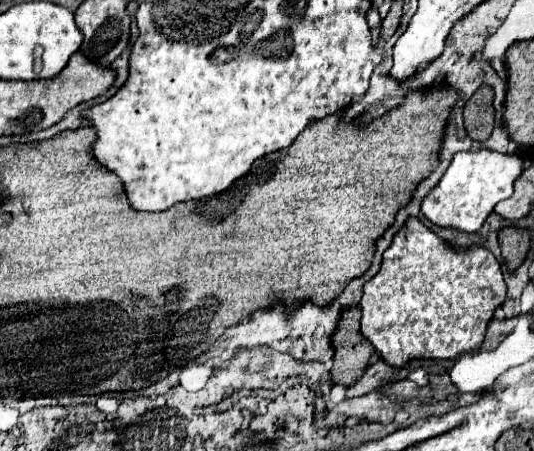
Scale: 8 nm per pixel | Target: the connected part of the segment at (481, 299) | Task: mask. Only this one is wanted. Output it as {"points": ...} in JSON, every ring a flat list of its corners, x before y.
{"points":[[409,218,385,250,379,272,363,286,363,298,359,302,363,310,361,332,391,366,405,366,413,358,457,358,481,346,485,326,493,318,495,308,503,304,505,292,501,264,495,264,495,256,487,248,453,248,423,226,419,218]]}

